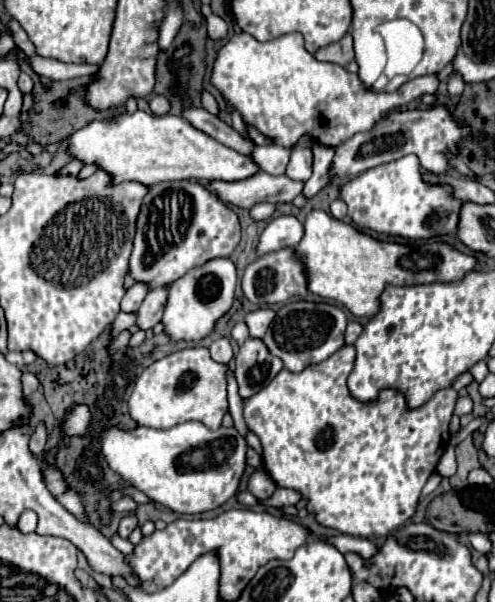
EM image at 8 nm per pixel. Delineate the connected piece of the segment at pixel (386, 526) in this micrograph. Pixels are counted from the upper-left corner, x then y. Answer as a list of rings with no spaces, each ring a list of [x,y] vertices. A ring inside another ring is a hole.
[[[345,345],[327,361],[303,369],[299,375],[279,371],[267,387],[243,399],[243,417],[247,429],[261,441],[267,475],[277,487],[301,493],[301,497],[307,499],[307,511],[317,523],[359,539],[383,539],[413,517],[421,489],[449,445],[449,421],[459,393],[455,389],[437,391],[423,407],[411,411],[403,395],[387,389],[381,391],[375,403],[363,405],[351,399],[347,391],[347,375],[351,373],[353,361],[355,349]]]

